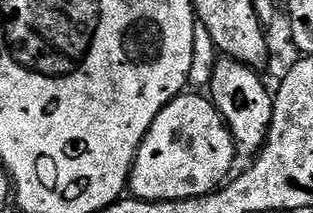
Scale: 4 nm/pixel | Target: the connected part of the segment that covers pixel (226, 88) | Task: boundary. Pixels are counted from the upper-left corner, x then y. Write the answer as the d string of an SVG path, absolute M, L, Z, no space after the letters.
M217 58L216 68L212 71L212 92L210 98L218 113L228 122L237 148L241 152L259 152L268 139L268 130L272 124L273 92L260 80L261 72L254 67L239 63L237 59Z

